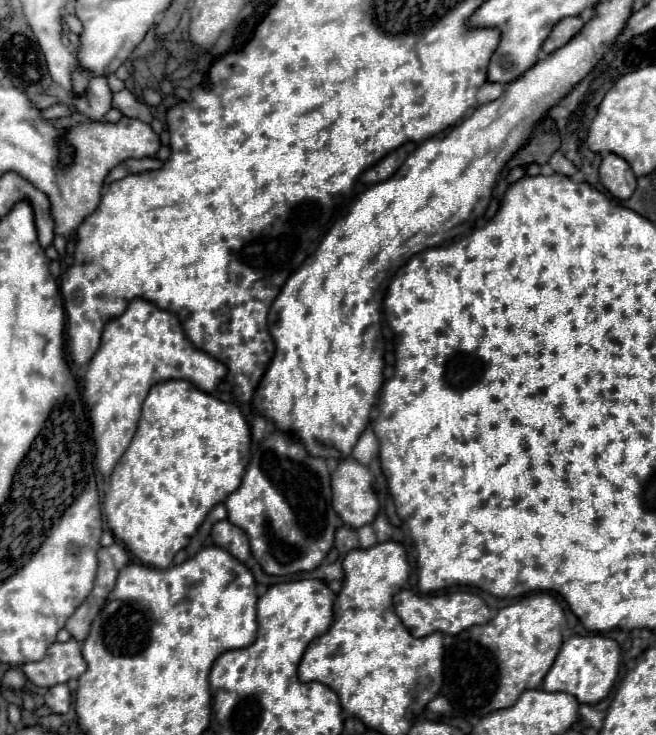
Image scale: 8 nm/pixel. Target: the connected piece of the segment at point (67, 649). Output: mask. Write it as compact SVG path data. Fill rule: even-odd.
M77 640L55 642L47 650L47 656L41 662L29 662L23 666L27 680L35 686L51 688L57 684L65 684L71 678L79 678L85 672L87 664L81 656L81 644Z

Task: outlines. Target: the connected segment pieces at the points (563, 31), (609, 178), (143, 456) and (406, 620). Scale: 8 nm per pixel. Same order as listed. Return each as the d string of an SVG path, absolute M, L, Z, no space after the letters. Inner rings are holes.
M575 16L575 18L563 18L549 34L549 38L543 44L543 54L553 54L555 50L559 50L561 46L565 46L573 36L577 36L577 32L581 32L581 28L585 26L585 22Z
M607 154L603 158L599 176L601 176L601 184L619 200L629 200L637 188L637 178L633 170L617 154Z
M187 380L155 384L143 402L143 414L135 438L115 466L109 490L103 498L102 512L109 530L113 530L115 538L143 564L169 568L173 556L189 544L207 512L215 504L225 502L227 496L239 488L249 462L250 446L251 430L237 405L221 402Z
M401 590L395 594L393 598L395 604L395 612L397 616L403 620L403 624L407 626L407 630L421 638L421 636L429 636L433 632L443 632L443 634L459 634L469 626L475 624L487 624L491 614L487 604L475 596L475 594L467 594L467 592L455 592L455 594L433 594L433 596L417 596L411 590Z

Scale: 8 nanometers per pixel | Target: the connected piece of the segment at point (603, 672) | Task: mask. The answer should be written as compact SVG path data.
M571 636L563 642L555 664L543 680L545 692L569 692L579 700L579 704L597 704L601 702L611 686L615 684L619 672L619 644L605 636Z

